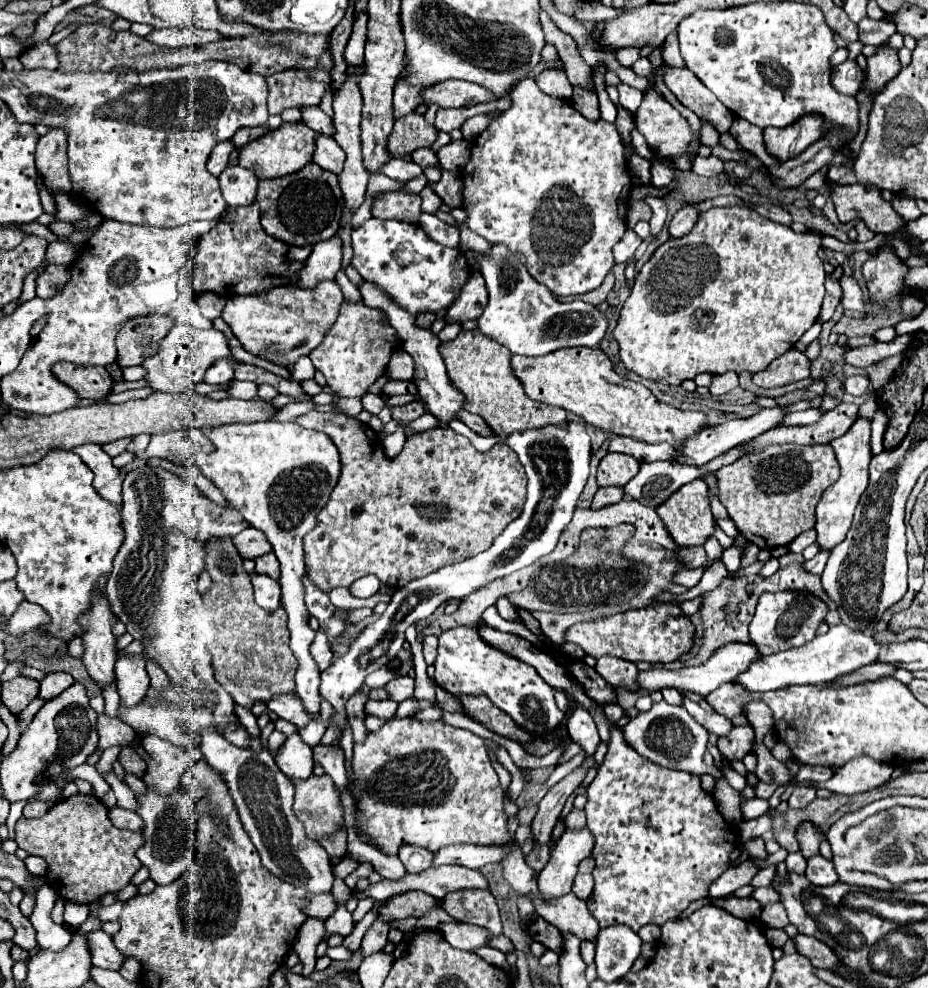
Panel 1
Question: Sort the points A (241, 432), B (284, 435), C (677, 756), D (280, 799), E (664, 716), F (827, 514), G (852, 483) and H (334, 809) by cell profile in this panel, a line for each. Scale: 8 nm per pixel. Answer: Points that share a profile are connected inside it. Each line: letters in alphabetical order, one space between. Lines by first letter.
A B
C E
D
F G
H

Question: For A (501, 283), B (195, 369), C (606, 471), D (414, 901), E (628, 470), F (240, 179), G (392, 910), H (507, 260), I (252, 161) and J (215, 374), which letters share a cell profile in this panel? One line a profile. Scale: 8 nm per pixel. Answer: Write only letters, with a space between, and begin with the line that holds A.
A H
B
C E
D G
F
I
J

